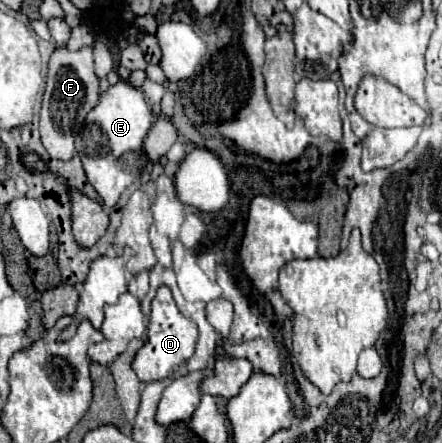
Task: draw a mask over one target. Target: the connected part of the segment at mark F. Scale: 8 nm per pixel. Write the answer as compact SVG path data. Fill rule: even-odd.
M65 46L57 48L49 60L49 76L39 120L41 142L53 158L69 160L75 154L75 136L81 130L87 112L97 104L99 94L99 80L93 70L93 50L89 46L79 48L75 52L67 50Z

